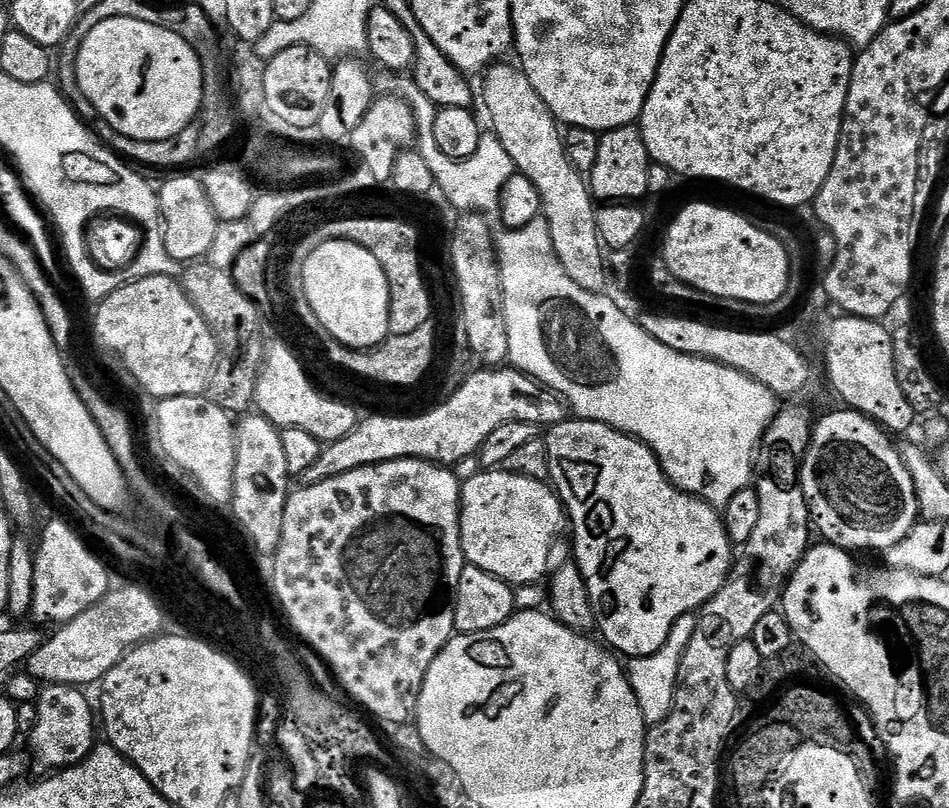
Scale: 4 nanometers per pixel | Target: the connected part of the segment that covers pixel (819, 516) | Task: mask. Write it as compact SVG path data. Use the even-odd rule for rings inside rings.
M851 410L843 411L844 412L832 412L829 416L824 416L821 420L819 417L819 419L815 421L812 429L812 442L807 445L802 457L800 484L806 494L808 514L815 531L819 533L819 535L821 532L821 534L824 535L821 537L823 537L827 543L836 544L839 548L847 548L849 550L857 550L856 548L877 548L877 550L883 550L894 546L898 542L902 542L902 538L906 538L906 534L910 534L910 530L918 523L920 507L918 506L918 498L914 490L914 478L910 478L910 470L900 456L899 447L897 447L895 443L892 445L893 437L889 435L885 429L881 428L875 420L871 420L868 416L863 416L860 412L853 412Z

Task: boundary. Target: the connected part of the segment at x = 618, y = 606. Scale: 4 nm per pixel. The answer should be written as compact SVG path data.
M569 418L560 424L553 424L547 429L546 443L550 454L550 474L548 480L564 501L565 509L569 513L576 512L576 557L574 563L580 570L580 577L586 582L586 590L590 590L590 602L594 606L596 615L596 627L603 643L609 649L615 650L621 657L635 658L638 656L653 656L670 638L670 630L674 630L674 622L678 618L699 613L718 590L727 582L734 567L734 541L729 533L728 526L724 522L723 515L718 511L717 505L707 504L699 496L691 496L690 493L682 491L674 481L664 472L660 459L648 445L628 436L625 432L619 432L610 427L609 424L594 422L593 420L582 420Z

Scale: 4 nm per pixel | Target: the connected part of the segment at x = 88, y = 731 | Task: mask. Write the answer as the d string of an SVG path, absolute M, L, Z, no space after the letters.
M44 686L39 689L39 699L36 700L35 706L38 710L38 722L34 726L34 730L32 731L30 737L30 743L32 743L32 756L36 759L36 764L40 768L45 768L43 771L45 773L51 774L62 768L73 768L75 764L80 764L87 756L92 753L93 748L97 747L98 740L96 740L96 732L98 736L98 716L94 711L94 704L87 700L86 697L83 696L81 689L76 686Z

